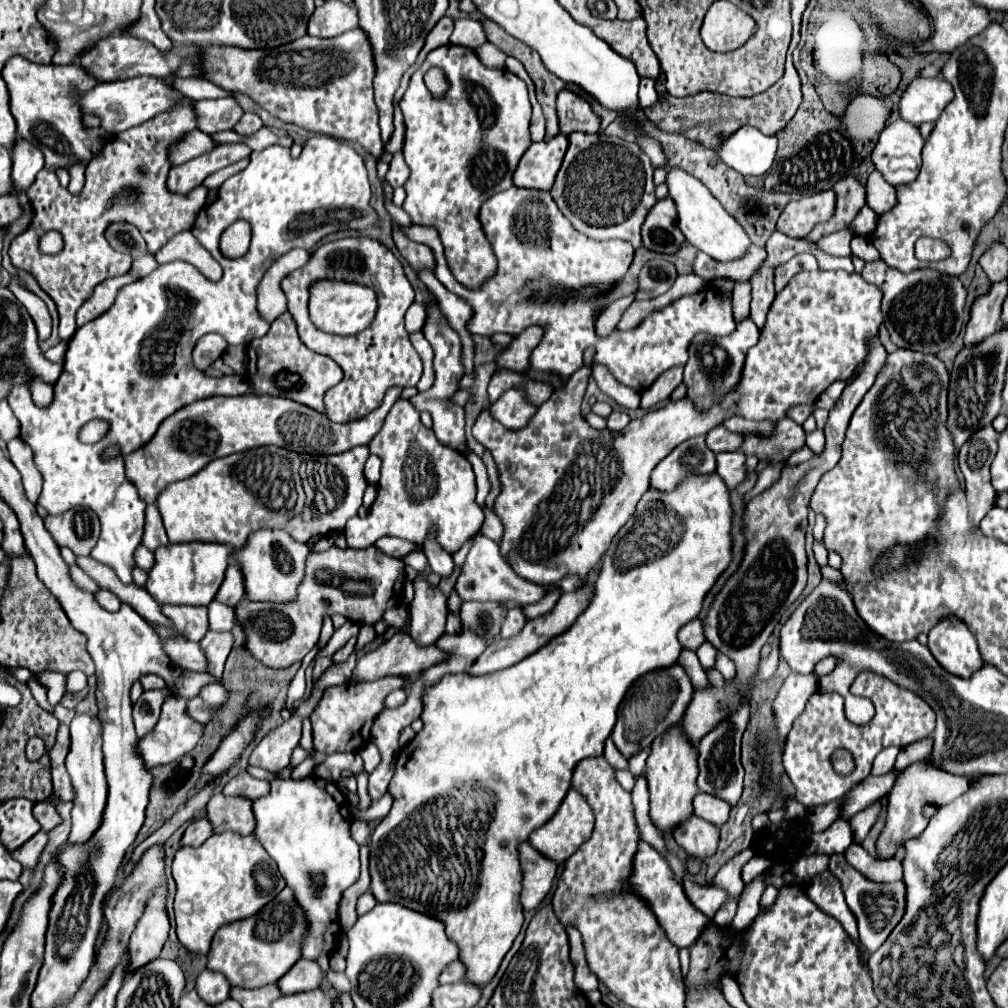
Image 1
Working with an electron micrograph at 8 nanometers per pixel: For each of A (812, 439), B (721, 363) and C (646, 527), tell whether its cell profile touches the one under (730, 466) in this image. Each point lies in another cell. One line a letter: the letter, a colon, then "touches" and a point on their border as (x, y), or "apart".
A: apart
B: apart
C: touches (723, 481)

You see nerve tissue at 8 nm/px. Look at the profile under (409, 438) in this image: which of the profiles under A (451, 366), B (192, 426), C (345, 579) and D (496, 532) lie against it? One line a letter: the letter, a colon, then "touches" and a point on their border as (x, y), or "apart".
A: touches (446, 445)
B: touches (384, 422)
C: touches (361, 548)
D: touches (484, 518)

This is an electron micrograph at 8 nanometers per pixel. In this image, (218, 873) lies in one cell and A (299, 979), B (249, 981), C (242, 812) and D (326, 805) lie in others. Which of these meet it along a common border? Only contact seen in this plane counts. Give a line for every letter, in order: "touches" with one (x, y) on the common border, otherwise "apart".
A: apart
B: touches (242, 919)
C: touches (234, 831)
D: touches (271, 858)

